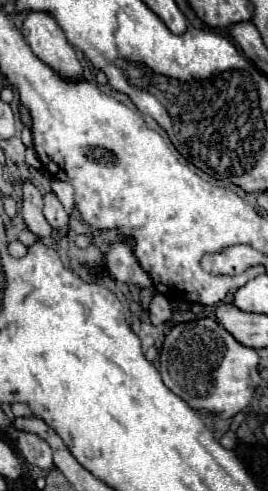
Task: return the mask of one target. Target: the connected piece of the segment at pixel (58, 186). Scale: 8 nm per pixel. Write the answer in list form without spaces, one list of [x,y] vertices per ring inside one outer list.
[[[51,179],[51,189],[59,197],[59,201],[67,209],[67,213],[71,213],[73,211],[73,205],[75,205],[75,195],[73,195],[71,185],[65,183],[65,181],[59,181],[59,179]]]

